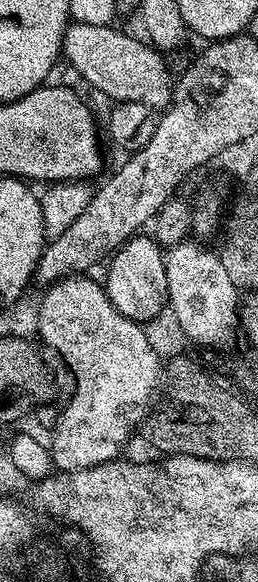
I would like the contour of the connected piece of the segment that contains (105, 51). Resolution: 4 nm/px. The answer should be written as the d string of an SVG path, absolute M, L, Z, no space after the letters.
M71 23L66 32L60 38L60 47L66 55L66 60L78 71L78 76L86 84L91 84L98 92L103 92L110 99L110 102L144 102L144 106L155 110L165 110L171 107L176 96L176 84L170 81L170 72L162 61L163 53L151 46L145 39L137 40L126 32L121 32L118 26L101 24Z

